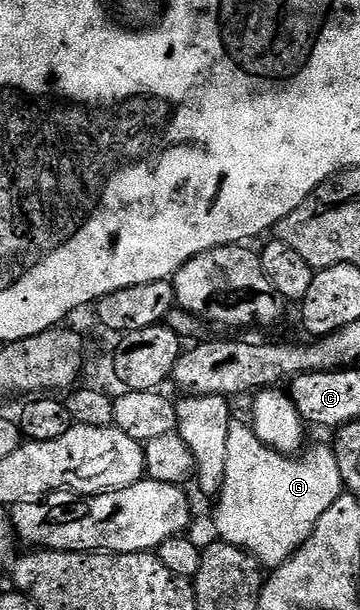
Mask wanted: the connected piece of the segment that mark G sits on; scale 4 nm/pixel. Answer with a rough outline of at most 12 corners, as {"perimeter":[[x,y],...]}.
{"perimeter":[[230,422],[224,542],[266,568],[343,484],[332,446],[294,457]]}

